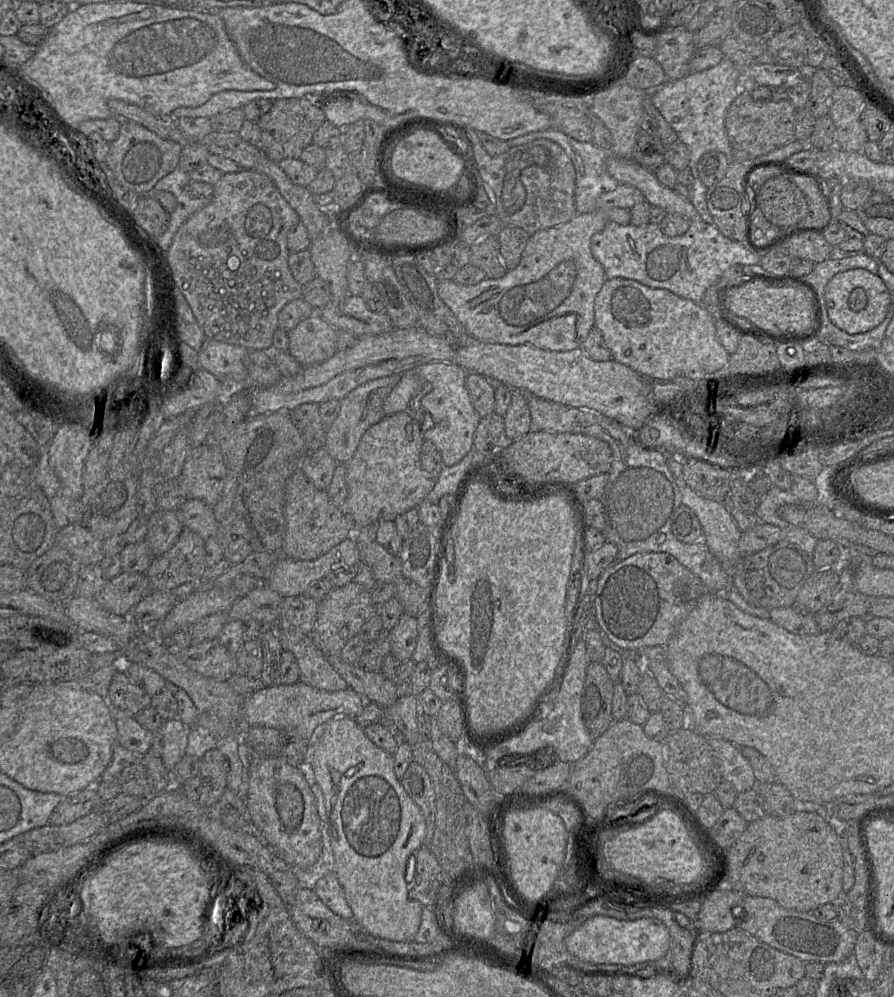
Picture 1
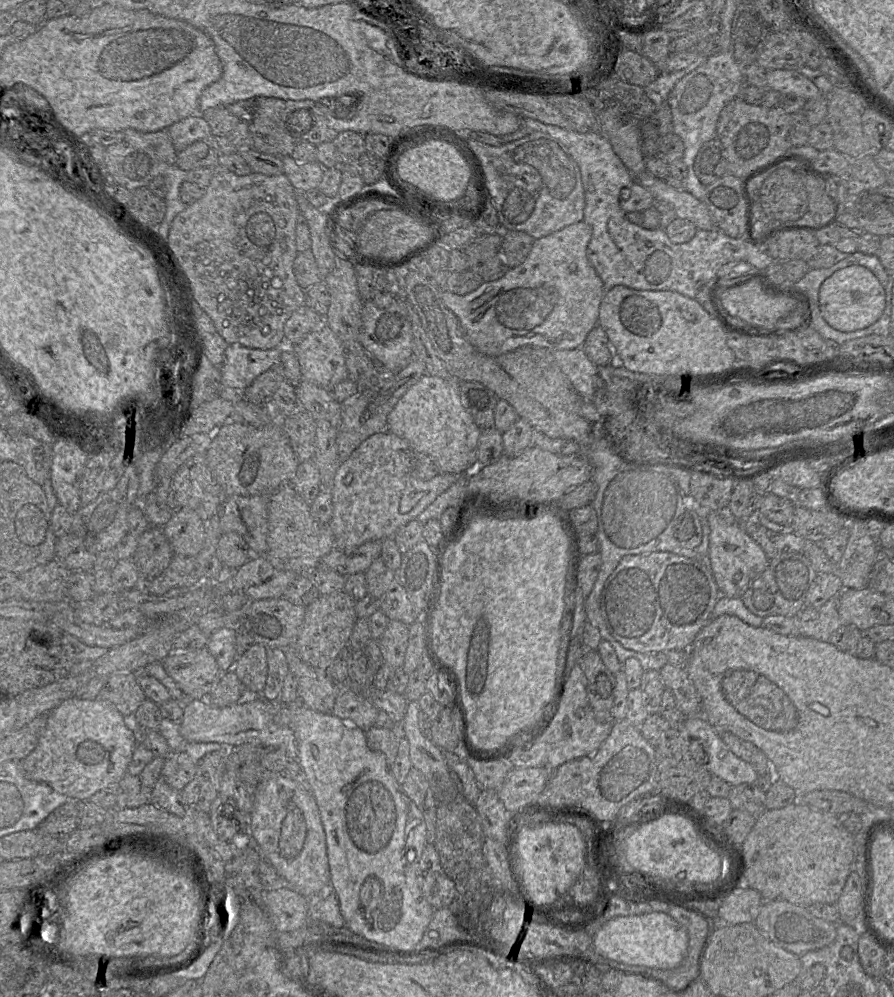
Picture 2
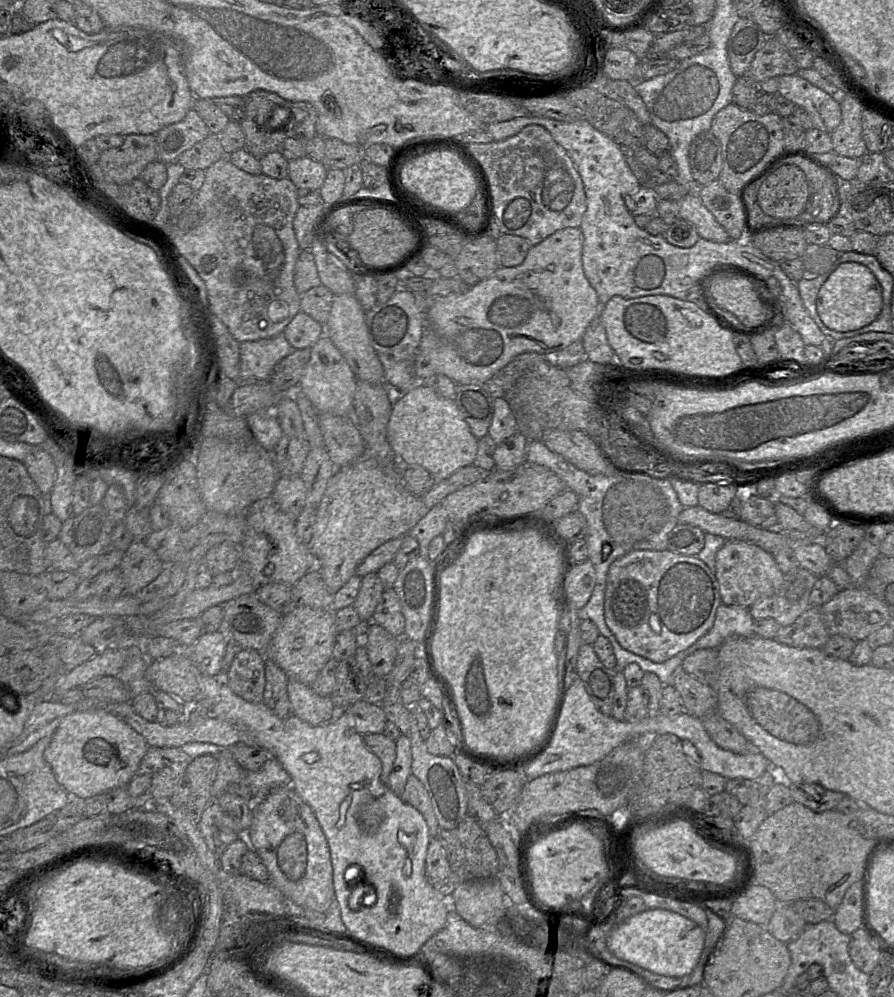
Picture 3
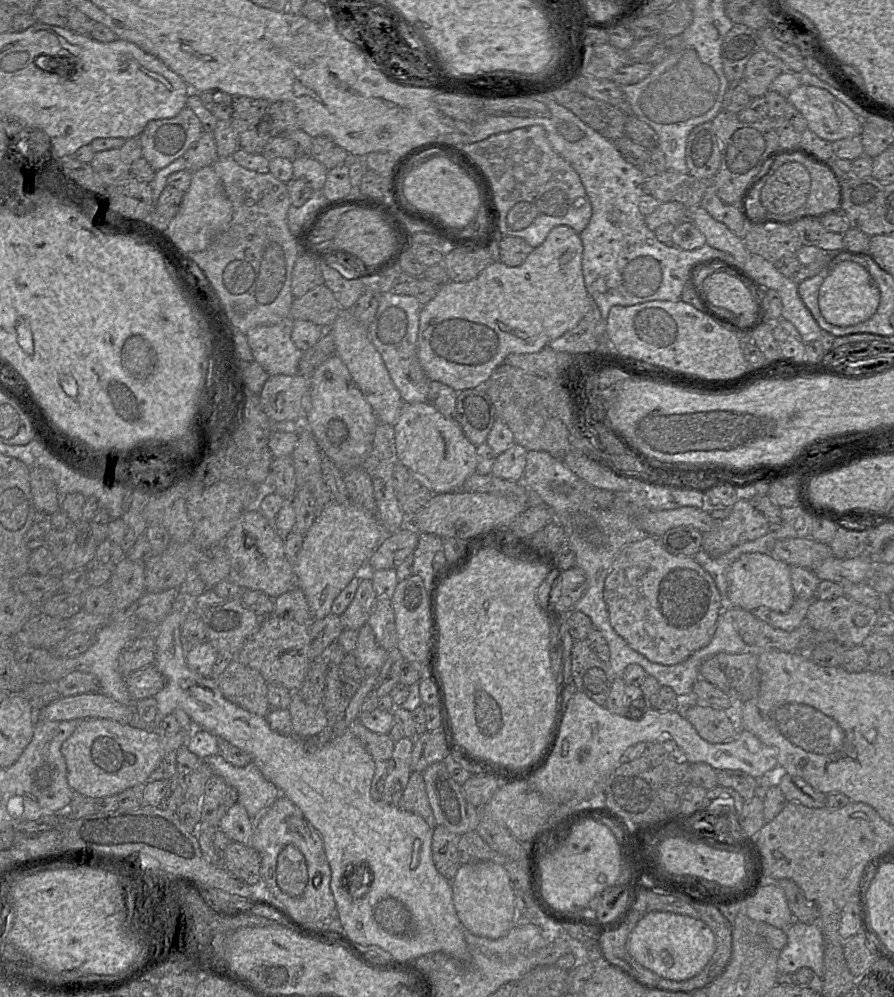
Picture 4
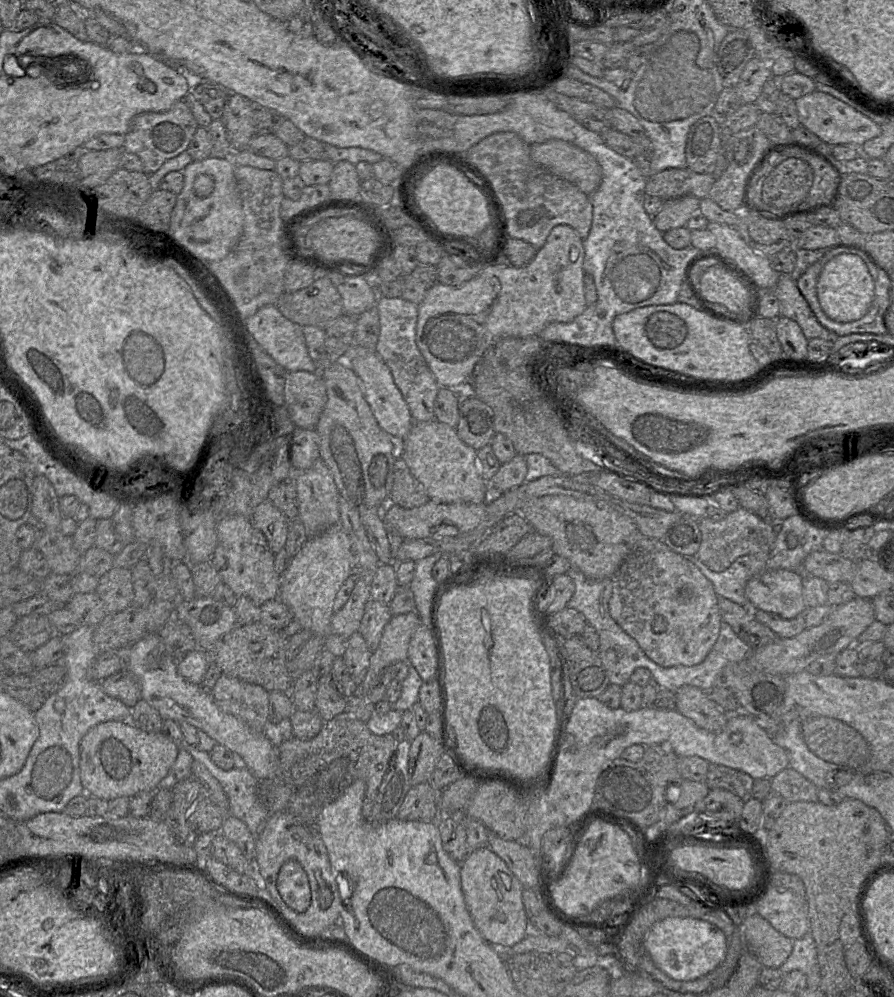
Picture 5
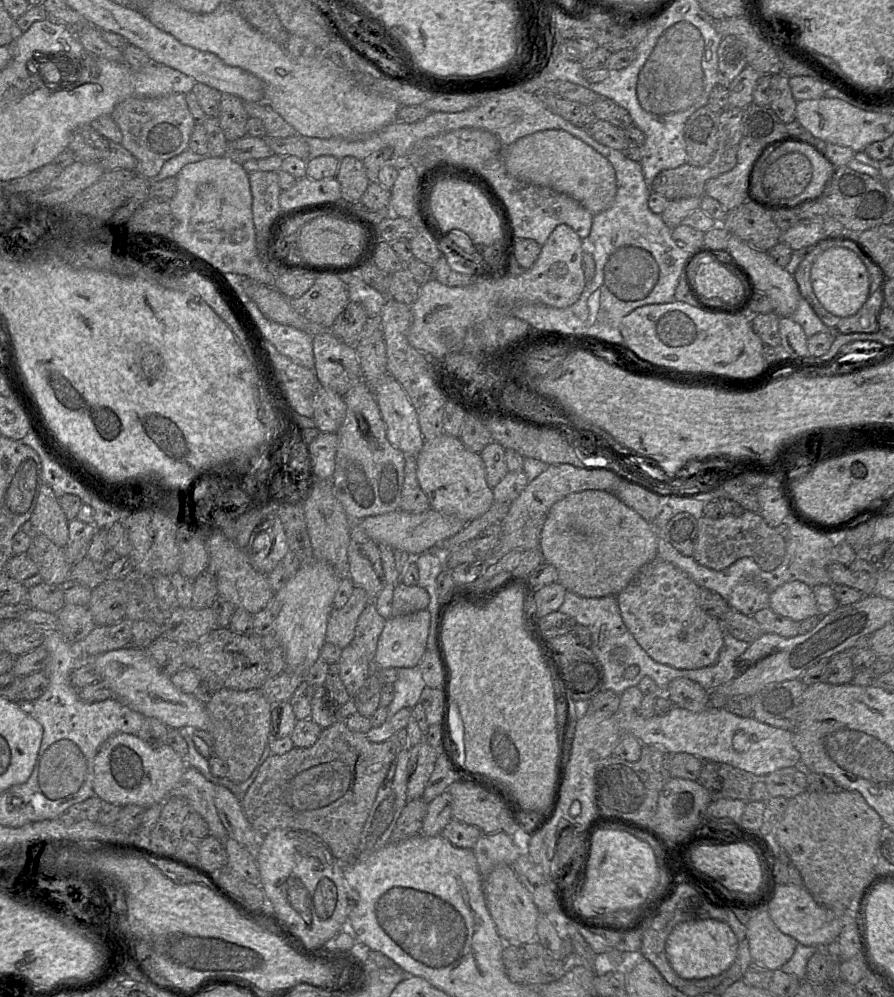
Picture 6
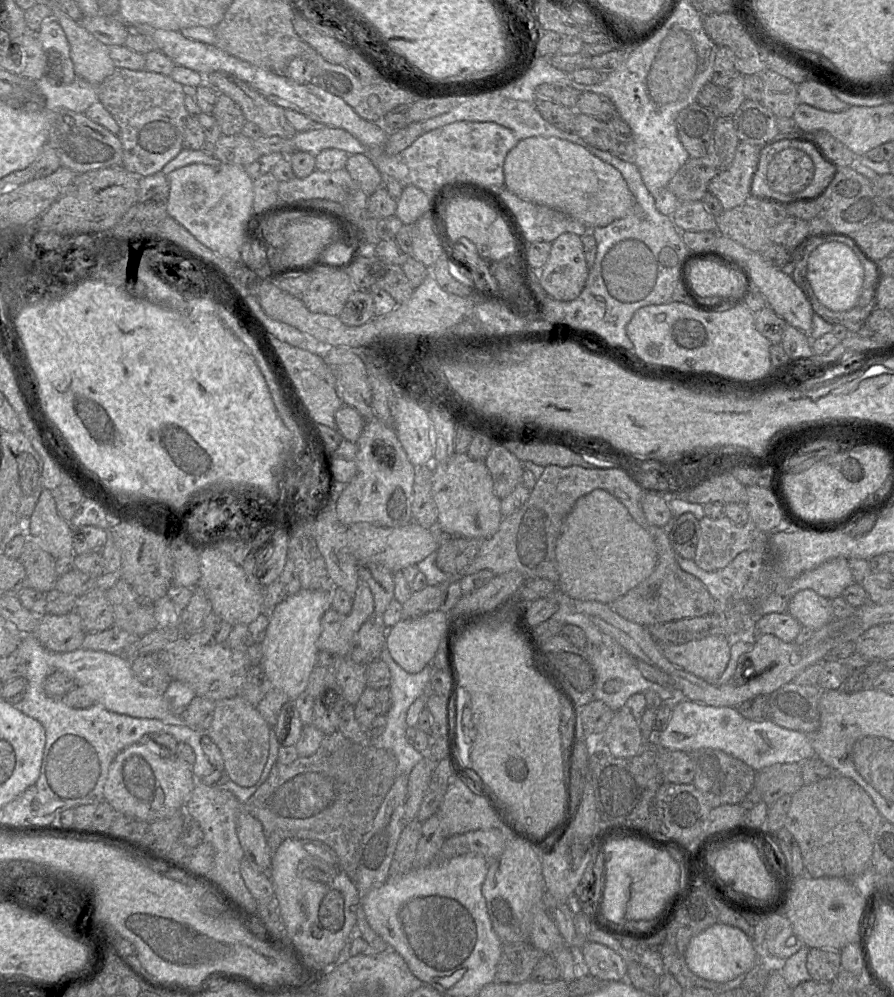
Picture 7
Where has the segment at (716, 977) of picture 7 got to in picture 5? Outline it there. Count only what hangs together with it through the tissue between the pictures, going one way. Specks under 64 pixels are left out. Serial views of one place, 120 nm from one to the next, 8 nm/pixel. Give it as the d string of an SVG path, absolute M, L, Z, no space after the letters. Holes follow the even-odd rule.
M669 917L655 923L644 938L653 963L677 981L692 981L713 972L726 958L727 938L717 926L691 917Z

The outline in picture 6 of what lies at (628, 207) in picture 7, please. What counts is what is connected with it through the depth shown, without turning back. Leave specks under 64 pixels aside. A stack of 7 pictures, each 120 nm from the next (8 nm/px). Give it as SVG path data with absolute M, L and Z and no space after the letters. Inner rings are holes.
M544 130L502 147L507 172L521 182L550 188L579 202L592 215L605 211L616 196L615 170L611 163L580 139L563 130Z

